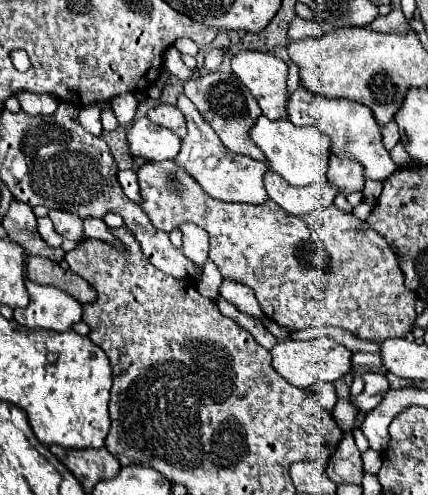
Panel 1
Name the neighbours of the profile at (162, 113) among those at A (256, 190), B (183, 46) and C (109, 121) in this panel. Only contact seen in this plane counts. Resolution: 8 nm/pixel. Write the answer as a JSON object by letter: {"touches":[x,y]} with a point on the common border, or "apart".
{"A":{"touches":[184,119]},"B":"apart","C":"apart"}

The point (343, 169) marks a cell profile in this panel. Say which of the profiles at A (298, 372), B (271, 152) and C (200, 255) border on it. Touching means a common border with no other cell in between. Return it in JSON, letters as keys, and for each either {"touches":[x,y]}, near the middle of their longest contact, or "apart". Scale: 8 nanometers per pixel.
{"A":"apart","B":{"touches":[327,168]},"C":"apart"}

